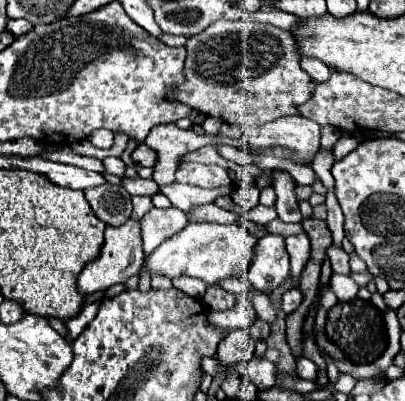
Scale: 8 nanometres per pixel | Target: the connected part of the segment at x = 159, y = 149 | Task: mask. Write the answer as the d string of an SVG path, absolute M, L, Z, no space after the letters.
M161 124L149 132L145 138L145 144L157 152L157 164L153 168L153 180L163 186L175 180L175 170L181 162L181 158L207 144L229 144L243 152L251 152L251 148L239 140L239 138L227 138L227 136L199 136L193 130L181 130L175 124Z

